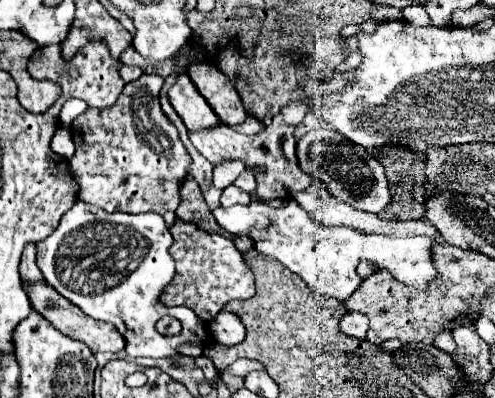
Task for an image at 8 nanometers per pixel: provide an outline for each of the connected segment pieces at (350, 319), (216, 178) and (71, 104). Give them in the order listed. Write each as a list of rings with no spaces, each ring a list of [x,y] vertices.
[[[346,312],[340,320],[340,330],[352,338],[366,338],[366,330],[368,330],[368,320],[366,314],[362,312]]]
[[[239,160],[225,161],[214,167],[213,184],[216,188],[224,190],[233,184],[236,178],[244,171],[245,164]]]
[[[78,98],[66,100],[64,106],[62,106],[62,112],[60,112],[60,122],[62,122],[62,126],[64,126],[64,128],[70,128],[72,120],[78,118],[86,108],[88,108],[88,104],[82,102],[82,100],[78,100]]]

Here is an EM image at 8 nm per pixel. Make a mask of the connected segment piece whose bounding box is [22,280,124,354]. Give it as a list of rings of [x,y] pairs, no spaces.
[[[22,280],[22,286],[26,290],[26,296],[30,300],[32,310],[36,310],[38,314],[46,316],[46,320],[52,322],[52,326],[56,330],[60,330],[62,334],[66,334],[66,336],[70,336],[74,340],[84,342],[94,354],[96,352],[120,352],[124,348],[122,334],[116,332],[114,324],[100,322],[100,320],[92,320],[90,316],[84,316],[84,312],[80,308],[76,308],[74,304],[70,304],[64,296],[58,296],[58,292],[54,292],[54,288],[50,288],[46,282],[42,282],[42,284],[26,284]]]

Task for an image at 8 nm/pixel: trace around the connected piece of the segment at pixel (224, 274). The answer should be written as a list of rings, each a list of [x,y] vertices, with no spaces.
[[[176,220],[170,232],[174,242],[168,252],[176,262],[176,276],[162,292],[166,306],[188,306],[208,324],[228,302],[254,296],[254,274],[232,240],[218,232],[206,232],[196,224],[186,224],[184,220]]]

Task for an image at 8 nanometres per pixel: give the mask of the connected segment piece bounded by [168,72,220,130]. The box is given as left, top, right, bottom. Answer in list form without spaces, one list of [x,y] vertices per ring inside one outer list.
[[[186,72],[176,76],[176,82],[168,90],[168,100],[176,114],[182,118],[186,128],[200,130],[220,124],[218,116],[210,110],[208,102],[202,100],[200,92],[194,88],[194,82],[186,76]]]

